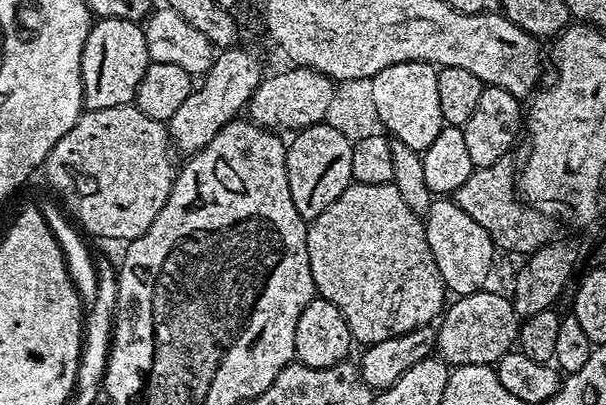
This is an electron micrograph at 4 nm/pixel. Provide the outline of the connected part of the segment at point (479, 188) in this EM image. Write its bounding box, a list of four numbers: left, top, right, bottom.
[455,157,549,253]

